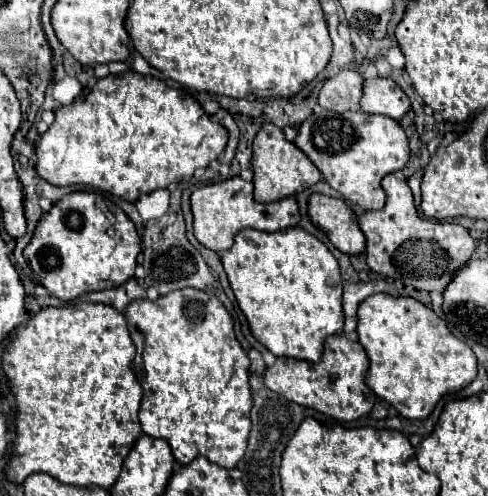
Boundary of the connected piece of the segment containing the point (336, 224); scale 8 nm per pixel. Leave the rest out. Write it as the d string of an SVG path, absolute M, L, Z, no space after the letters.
M313 194L309 198L309 218L315 226L323 228L331 244L343 254L365 252L367 240L359 228L357 214L341 200L323 194Z

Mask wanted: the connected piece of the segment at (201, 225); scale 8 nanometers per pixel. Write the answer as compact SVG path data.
M239 176L195 190L191 194L191 210L193 210L197 240L217 254L225 254L233 246L235 234L239 234L239 230L255 228L263 232L277 232L283 228L293 228L301 220L295 198L285 198L273 204L261 204L253 198L253 184L245 182Z

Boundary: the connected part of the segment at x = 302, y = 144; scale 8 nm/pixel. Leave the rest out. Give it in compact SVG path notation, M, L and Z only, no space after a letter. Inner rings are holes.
M317 106L301 124L295 144L313 160L331 188L363 210L381 210L385 206L385 190L381 186L383 176L403 170L411 158L409 138L399 122L389 116L367 114L363 110L337 114Z

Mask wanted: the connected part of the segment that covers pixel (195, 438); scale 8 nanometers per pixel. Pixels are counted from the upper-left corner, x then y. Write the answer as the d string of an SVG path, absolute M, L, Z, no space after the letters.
M181 288L181 290L173 290L165 296L161 296L159 300L151 302L151 300L133 300L129 306L127 306L127 312L125 312L125 318L129 322L129 332L131 332L131 338L137 346L137 358L135 358L135 372L137 372L137 378L145 390L143 394L143 402L141 402L141 410L139 410L139 420L141 420L141 426L143 426L143 432L151 438L163 438L169 442L171 450L173 450L173 456L179 464L187 466L191 464L195 458L199 456L205 456L207 460L213 460L215 464L231 470L235 468L241 458L245 456L245 450L247 450L247 442L249 442L249 432L251 432L251 418L249 418L249 412L253 408L253 396L251 396L251 386L249 386L249 356L247 352L241 348L241 344L237 342L235 334L233 334L233 318L231 314L225 310L225 306L213 296L213 294L207 294L203 290L195 290L195 288Z

